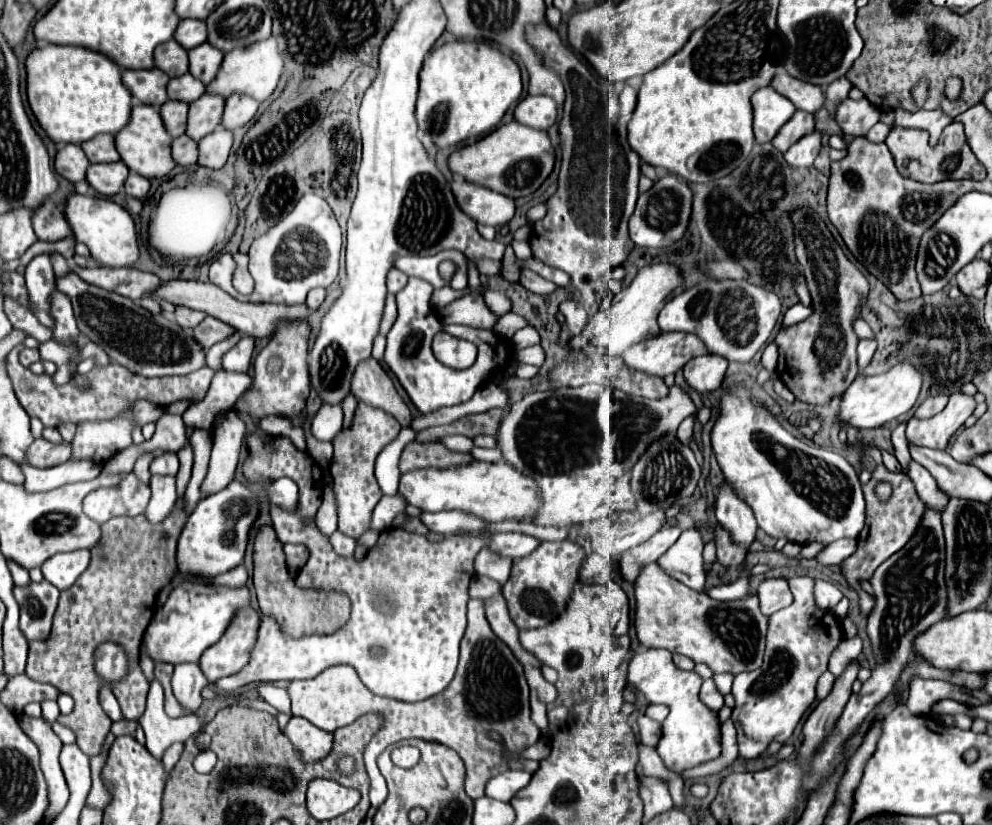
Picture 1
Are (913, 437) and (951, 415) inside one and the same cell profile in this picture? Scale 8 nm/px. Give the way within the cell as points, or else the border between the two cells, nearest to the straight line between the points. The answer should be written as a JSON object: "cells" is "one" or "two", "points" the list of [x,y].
{"cells":"one","points":[[933,426]]}

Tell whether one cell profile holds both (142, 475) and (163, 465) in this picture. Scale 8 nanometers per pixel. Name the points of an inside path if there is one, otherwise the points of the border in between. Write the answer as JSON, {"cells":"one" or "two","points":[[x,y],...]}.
{"cells":"two","points":[[152,476],[150,474],[149,467],[150,464],[154,461],[154,458]]}

